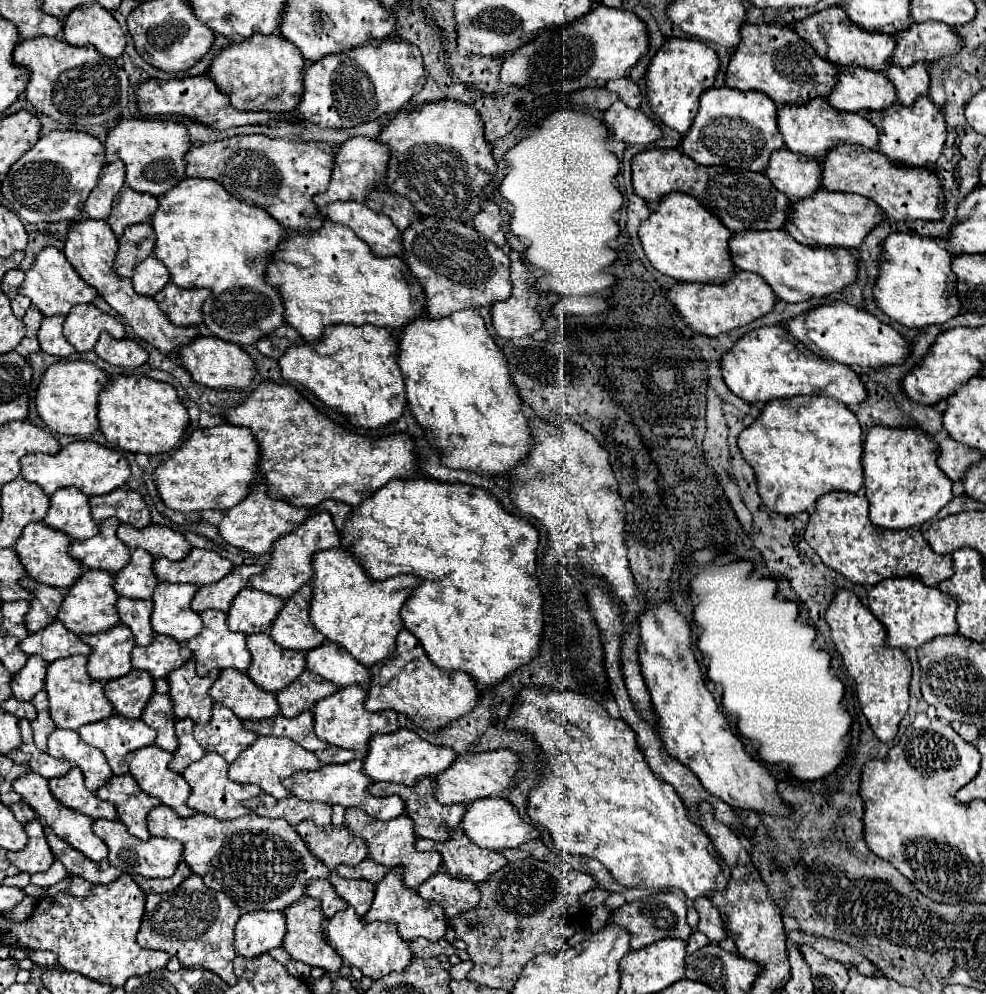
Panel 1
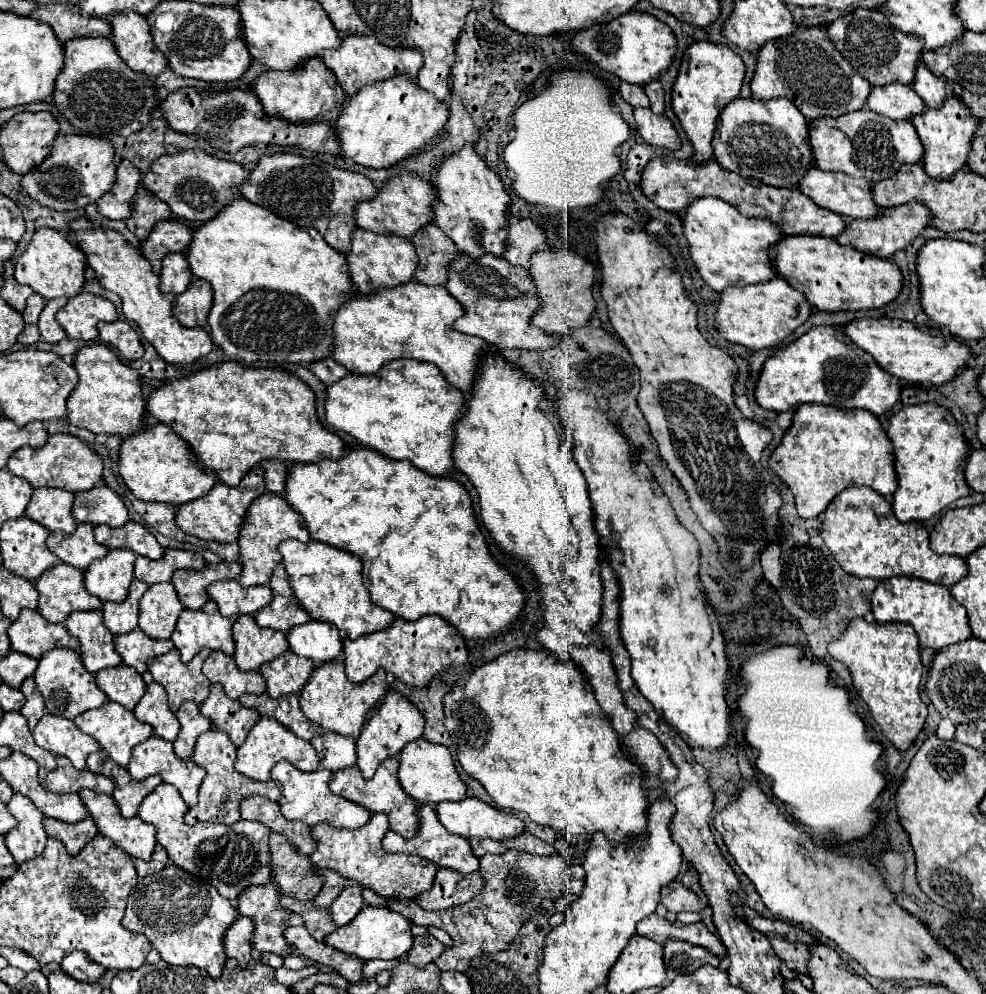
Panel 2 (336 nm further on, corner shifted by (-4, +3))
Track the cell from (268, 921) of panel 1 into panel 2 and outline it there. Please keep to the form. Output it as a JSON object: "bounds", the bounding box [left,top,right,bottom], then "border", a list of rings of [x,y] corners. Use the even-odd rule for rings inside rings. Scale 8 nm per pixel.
{"bounds":[222,916,254,968],"border":[[[238,916],[238,920],[234,920],[234,926],[230,926],[226,930],[226,936],[222,938],[226,956],[236,958],[240,968],[246,968],[246,964],[250,960],[252,932],[254,932],[254,922],[246,916]]]}

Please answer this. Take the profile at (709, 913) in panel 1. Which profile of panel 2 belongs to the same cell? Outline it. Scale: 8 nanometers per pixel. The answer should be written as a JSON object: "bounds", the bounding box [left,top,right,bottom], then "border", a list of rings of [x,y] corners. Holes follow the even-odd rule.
{"bounds":[660,880,706,912],"border":[[[674,880],[660,892],[660,904],[666,906],[668,912],[700,912],[706,904],[700,896],[696,896],[692,890],[688,890],[682,882]]]}

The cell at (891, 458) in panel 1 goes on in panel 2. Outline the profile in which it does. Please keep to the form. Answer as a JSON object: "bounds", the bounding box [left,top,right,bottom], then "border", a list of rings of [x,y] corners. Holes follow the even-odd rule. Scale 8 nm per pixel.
{"bounds":[888,402,970,522],"border":[[[934,402],[904,406],[900,412],[896,412],[890,418],[888,438],[892,440],[892,446],[894,446],[894,466],[896,466],[896,476],[898,476],[898,490],[894,492],[894,504],[892,504],[898,520],[910,522],[910,520],[932,518],[934,514],[938,514],[940,510],[944,510],[958,498],[970,494],[970,486],[966,484],[966,478],[964,478],[968,442],[964,438],[962,426],[954,420],[950,410]]]}

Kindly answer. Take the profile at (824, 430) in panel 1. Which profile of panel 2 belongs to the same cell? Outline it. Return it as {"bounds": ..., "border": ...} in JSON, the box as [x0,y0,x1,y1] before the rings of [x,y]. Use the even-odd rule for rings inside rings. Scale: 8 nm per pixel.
{"bounds":[768,404,894,518],"border":[[[802,404],[794,412],[794,424],[772,452],[768,464],[796,496],[796,510],[802,518],[818,518],[828,504],[850,486],[868,486],[882,496],[894,494],[894,450],[878,422],[866,410],[838,410],[822,404]]]}

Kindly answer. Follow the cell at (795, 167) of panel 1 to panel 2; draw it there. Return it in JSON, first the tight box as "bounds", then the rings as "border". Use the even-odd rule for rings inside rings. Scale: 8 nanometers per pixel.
{"bounds":[800,168,880,220],"border":[[[810,168],[800,182],[800,190],[818,206],[832,210],[848,220],[876,218],[880,214],[878,204],[874,204],[874,200],[872,200],[872,186],[862,178],[850,178],[846,174],[834,174],[834,172],[824,172],[820,168]],[[852,184],[854,184],[854,188],[852,188]]]}

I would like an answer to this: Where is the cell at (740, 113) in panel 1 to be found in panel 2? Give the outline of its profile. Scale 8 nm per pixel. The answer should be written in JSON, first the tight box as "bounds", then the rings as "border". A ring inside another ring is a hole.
{"bounds":[712,98,814,188],"border":[[[756,98],[732,100],[718,118],[712,146],[722,168],[776,188],[798,188],[802,176],[814,166],[808,120],[786,98],[768,102]]]}

